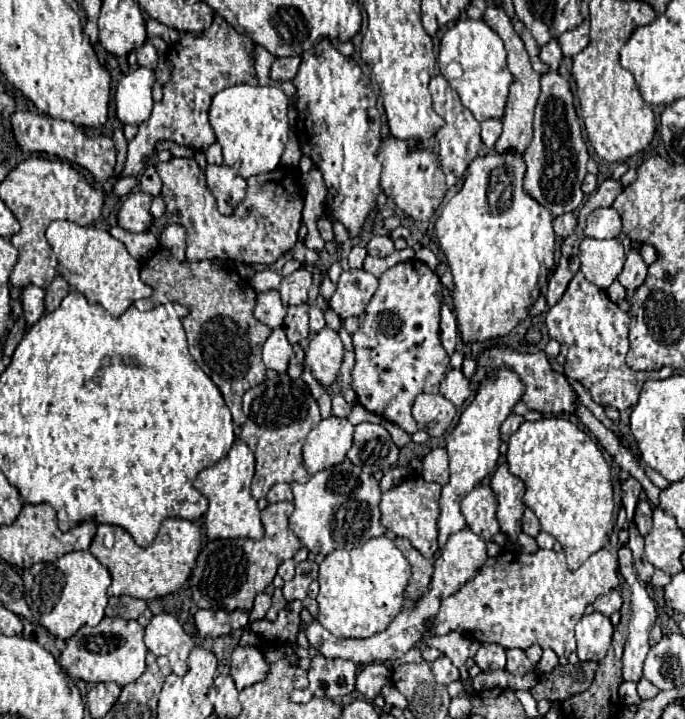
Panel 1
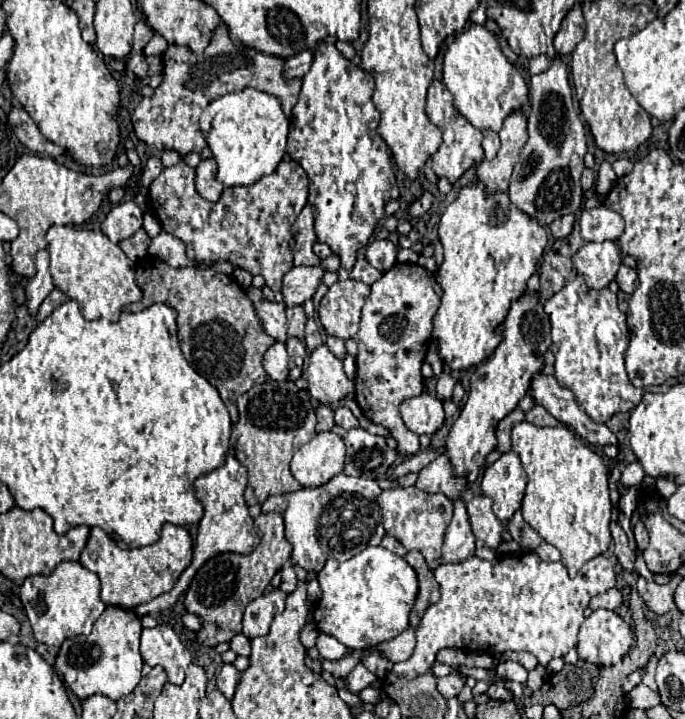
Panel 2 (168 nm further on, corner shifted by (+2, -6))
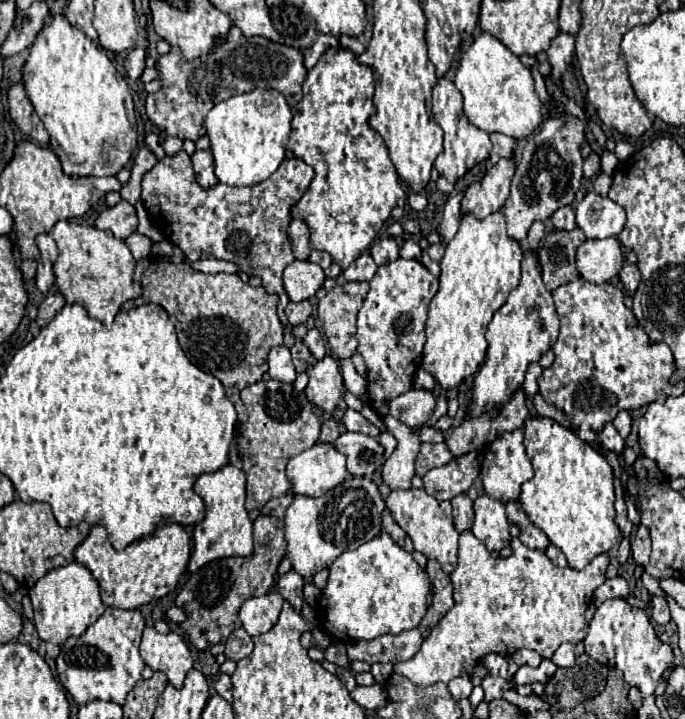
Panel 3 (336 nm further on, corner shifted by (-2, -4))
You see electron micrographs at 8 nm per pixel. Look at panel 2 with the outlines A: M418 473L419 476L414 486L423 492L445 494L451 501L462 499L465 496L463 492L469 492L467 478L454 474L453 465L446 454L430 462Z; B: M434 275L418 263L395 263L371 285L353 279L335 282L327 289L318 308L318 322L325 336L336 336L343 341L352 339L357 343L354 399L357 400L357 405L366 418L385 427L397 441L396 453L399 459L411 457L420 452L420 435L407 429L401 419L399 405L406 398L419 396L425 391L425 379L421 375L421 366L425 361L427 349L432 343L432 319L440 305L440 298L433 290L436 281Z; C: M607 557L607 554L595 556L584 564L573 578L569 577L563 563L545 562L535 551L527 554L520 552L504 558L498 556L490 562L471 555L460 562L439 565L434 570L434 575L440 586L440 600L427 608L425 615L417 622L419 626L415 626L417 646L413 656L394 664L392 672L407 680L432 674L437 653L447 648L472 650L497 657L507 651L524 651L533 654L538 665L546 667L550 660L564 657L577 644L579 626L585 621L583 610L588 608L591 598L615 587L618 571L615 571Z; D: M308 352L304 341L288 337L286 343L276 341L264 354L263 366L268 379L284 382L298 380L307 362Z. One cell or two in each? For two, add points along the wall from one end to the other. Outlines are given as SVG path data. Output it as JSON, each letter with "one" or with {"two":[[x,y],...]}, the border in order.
{"A":"one","B":{"two":[[370,285],[369,292],[360,309],[358,328],[352,339]]},"C":"one","D":{"two":[[286,343],[288,361],[288,378]]}}

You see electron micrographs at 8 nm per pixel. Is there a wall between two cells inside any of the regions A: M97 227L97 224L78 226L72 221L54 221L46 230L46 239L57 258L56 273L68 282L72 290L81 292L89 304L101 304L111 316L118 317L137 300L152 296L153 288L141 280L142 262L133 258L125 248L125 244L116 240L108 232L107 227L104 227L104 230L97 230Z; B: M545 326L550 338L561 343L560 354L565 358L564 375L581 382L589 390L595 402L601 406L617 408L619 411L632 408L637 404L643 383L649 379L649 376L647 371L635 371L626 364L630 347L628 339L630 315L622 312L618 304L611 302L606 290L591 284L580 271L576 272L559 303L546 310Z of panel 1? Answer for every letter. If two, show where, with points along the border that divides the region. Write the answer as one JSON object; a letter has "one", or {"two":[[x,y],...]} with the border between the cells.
{"A":"one","B":"one"}

